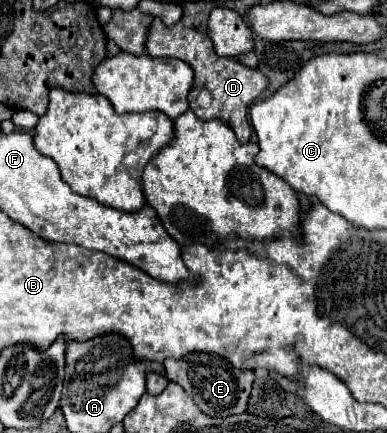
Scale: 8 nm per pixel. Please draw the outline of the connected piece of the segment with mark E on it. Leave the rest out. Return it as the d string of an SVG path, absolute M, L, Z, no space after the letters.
M191 352L185 358L167 358L163 362L165 374L171 382L183 386L183 390L193 398L201 412L209 416L231 416L241 414L247 408L247 398L251 394L251 384L255 380L255 372L239 370L229 360L211 354L211 352Z

